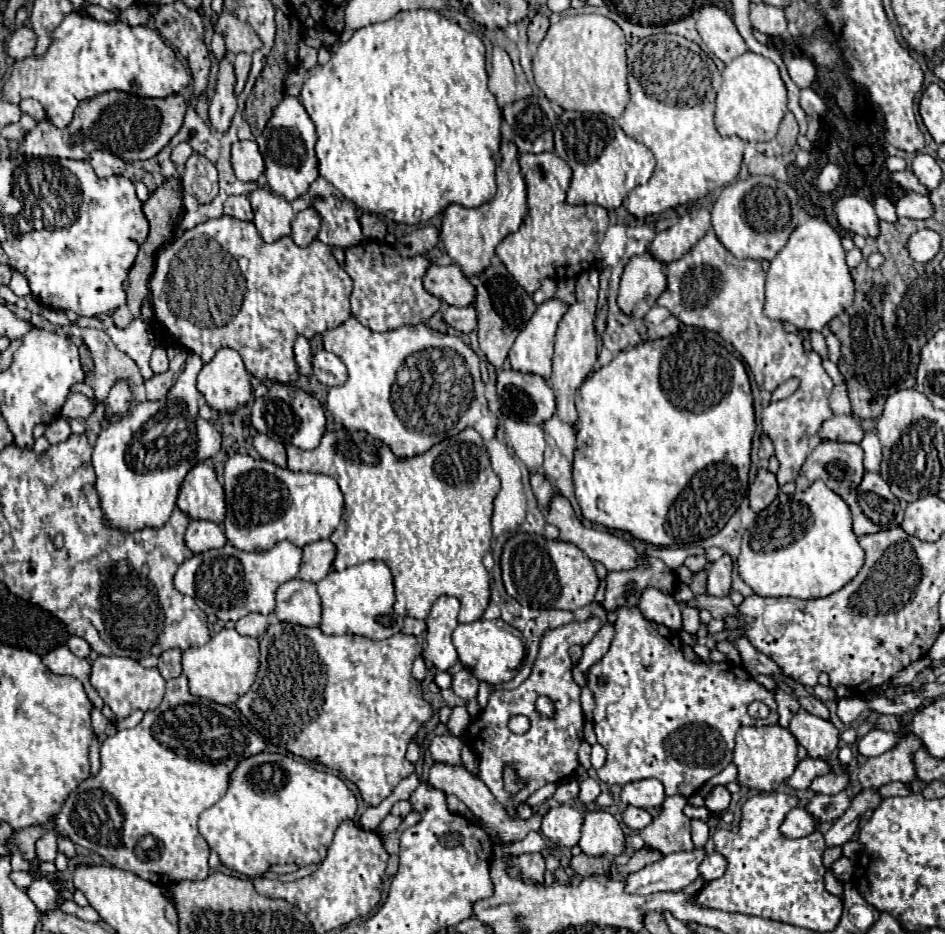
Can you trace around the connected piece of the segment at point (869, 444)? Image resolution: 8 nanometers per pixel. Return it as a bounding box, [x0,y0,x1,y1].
[860,431,882,473]

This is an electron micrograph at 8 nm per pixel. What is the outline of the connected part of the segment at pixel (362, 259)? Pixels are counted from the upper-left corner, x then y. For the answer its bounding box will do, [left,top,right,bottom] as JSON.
[344,241,442,331]

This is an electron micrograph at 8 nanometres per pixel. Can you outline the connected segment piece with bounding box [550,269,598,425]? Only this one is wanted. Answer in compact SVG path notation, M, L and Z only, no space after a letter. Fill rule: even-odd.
M588 269L578 277L576 295L578 295L578 303L570 305L568 313L558 323L556 349L552 357L554 369L550 377L550 385L556 395L556 415L568 425L578 423L578 413L574 407L574 393L582 385L586 375L594 369L594 363L596 363L596 347L598 347L596 333L594 333L594 313L596 313L596 297L598 297L598 271L596 269Z

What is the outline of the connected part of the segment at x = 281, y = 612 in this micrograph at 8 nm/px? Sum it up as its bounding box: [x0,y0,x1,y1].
[276,579,322,627]

